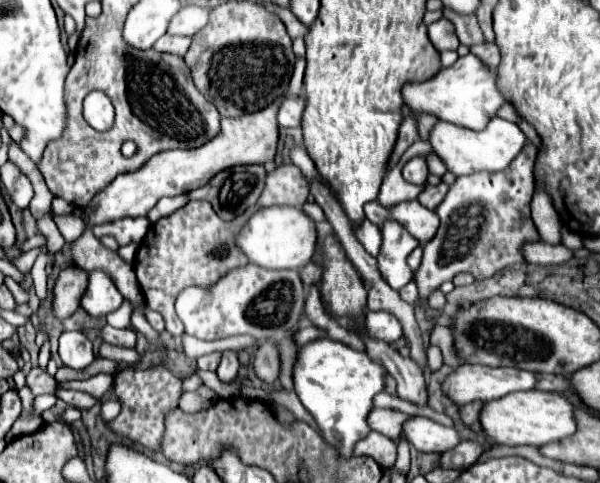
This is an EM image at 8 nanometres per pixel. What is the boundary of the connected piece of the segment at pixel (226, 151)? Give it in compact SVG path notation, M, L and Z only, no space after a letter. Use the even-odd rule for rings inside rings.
M274 101L264 111L242 115L238 119L222 119L222 131L214 139L210 139L206 145L198 149L162 151L150 157L140 169L118 175L108 187L100 191L98 197L94 197L82 209L82 219L86 223L86 229L92 229L104 223L114 223L124 217L146 217L148 211L162 197L176 197L192 189L198 189L206 185L212 179L212 175L216 175L218 171L226 167L264 163L274 159L276 145L278 145L278 123L276 123L278 105L280 101Z

